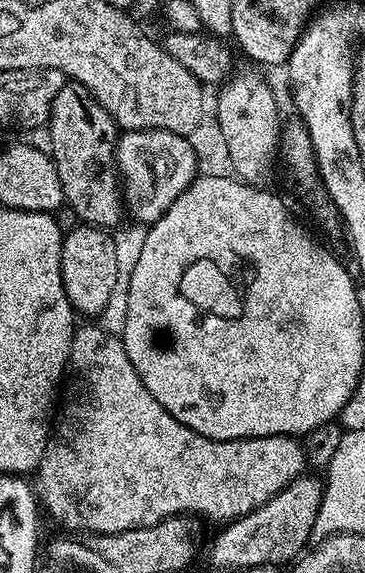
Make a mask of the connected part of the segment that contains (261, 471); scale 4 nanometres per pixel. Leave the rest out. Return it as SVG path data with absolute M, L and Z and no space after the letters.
M91 323L91 325L80 324L76 328L71 344L69 380L66 385L67 398L64 401L62 398L61 401L63 414L59 417L59 426L56 429L54 426L53 436L48 440L47 450L43 452L43 458L37 470L42 508L46 512L48 509L51 512L52 519L60 521L67 528L64 530L79 531L75 529L84 529L82 532L87 535L120 533L121 531L156 525L166 517L196 515L195 513L200 513L201 516L208 517L211 521L230 523L238 517L247 516L257 507L264 505L269 499L273 499L273 495L277 495L277 491L284 489L293 479L304 476L306 469L303 468L307 465L307 457L303 454L302 447L299 446L300 442L294 437L242 437L236 441L214 441L189 427L185 427L185 423L173 419L173 415L169 415L169 411L165 411L165 407L161 407L161 403L157 403L157 399L153 399L153 395L149 395L149 387L145 387L141 375L137 375L133 363L129 363L129 355L125 351L122 340L111 334L106 334L97 323Z

